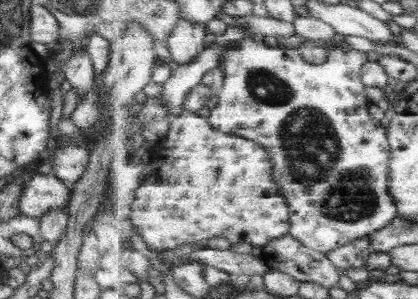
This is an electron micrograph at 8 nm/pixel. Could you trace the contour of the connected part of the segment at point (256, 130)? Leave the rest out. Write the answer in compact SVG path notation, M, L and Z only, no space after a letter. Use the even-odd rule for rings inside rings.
M251 37L242 42L236 42L236 46L232 46L224 55L221 67L226 78L222 89L217 94L219 100L216 106L209 111L208 117L216 130L227 131L228 134L238 134L242 138L260 142L268 150L268 154L272 154L275 182L279 183L279 190L286 196L291 209L291 235L300 240L304 246L323 253L329 253L364 237L370 238L373 233L388 226L399 216L395 198L389 190L388 166L391 162L391 142L387 135L387 128L382 127L380 121L374 119L374 116L370 114L371 100L368 99L367 88L363 82L363 68L368 63L368 56L364 52L354 50L348 42L340 42L334 50L327 52L327 55L327 60L323 64L310 64L294 48L270 48L263 41L256 42Z

